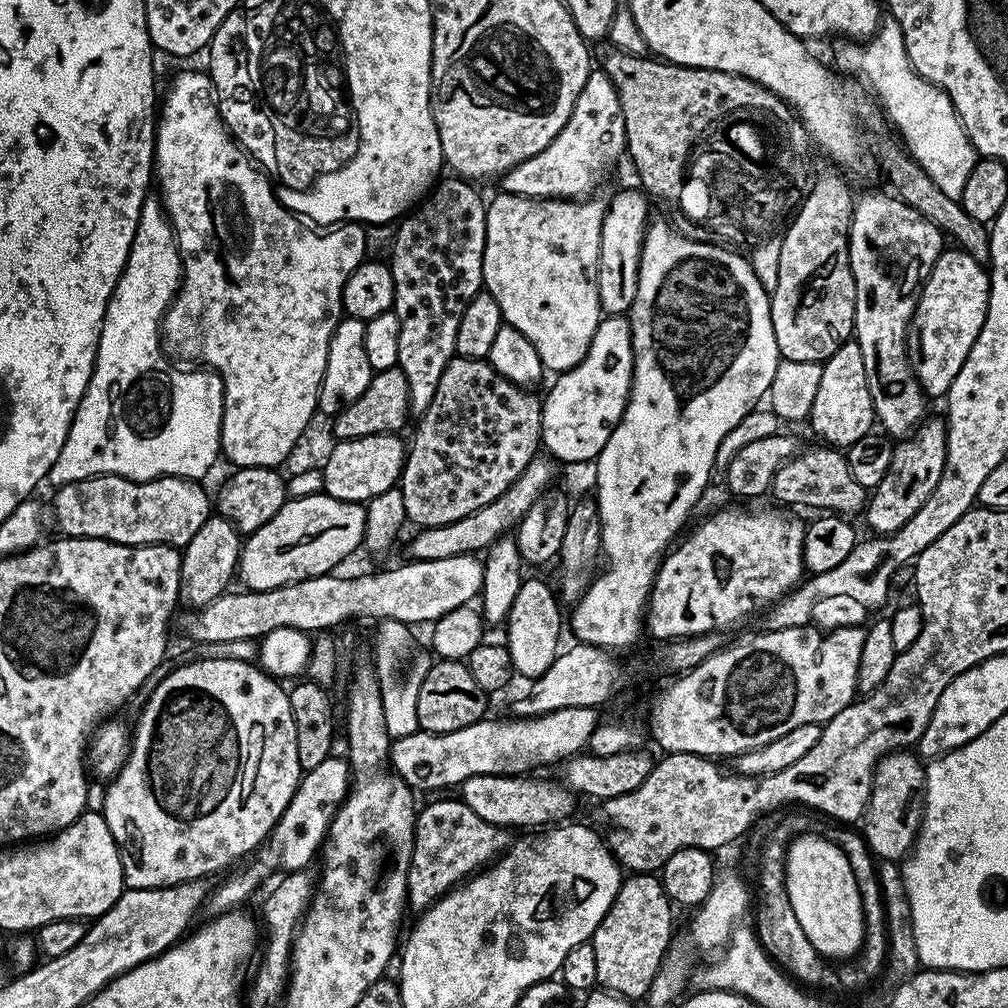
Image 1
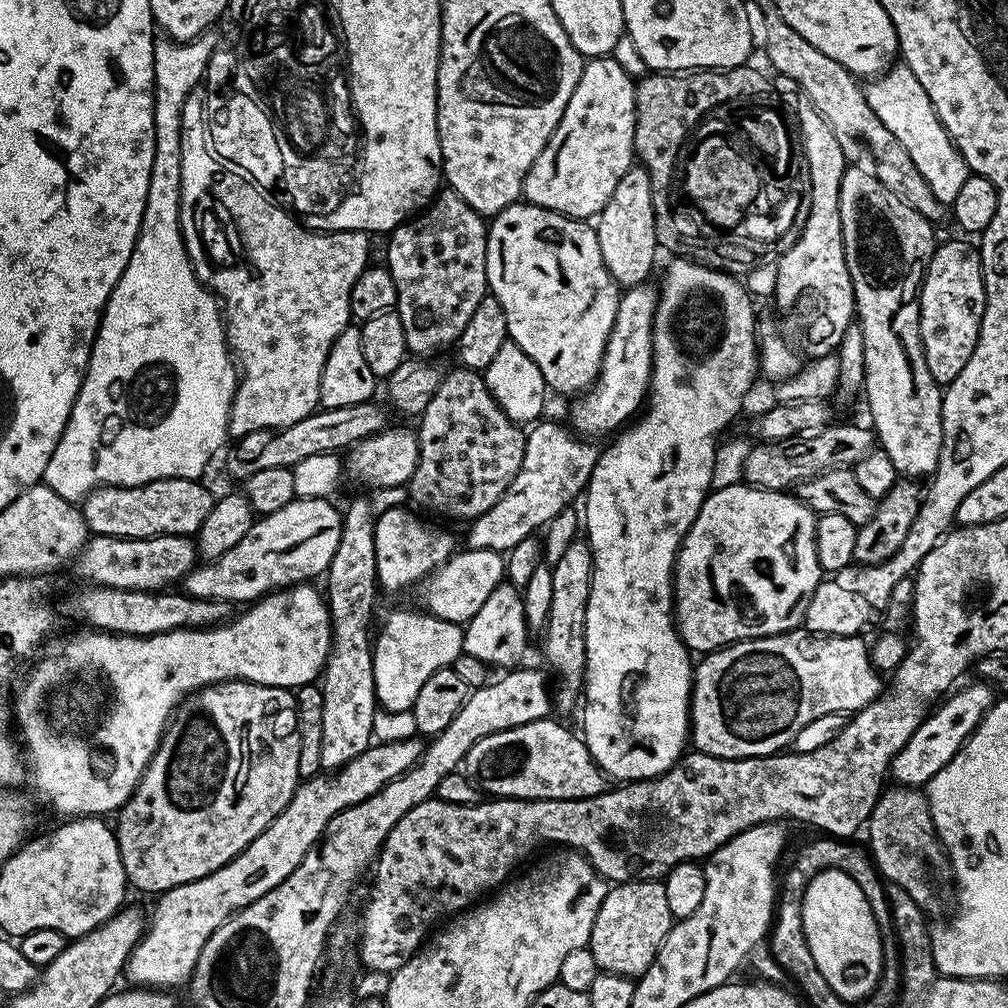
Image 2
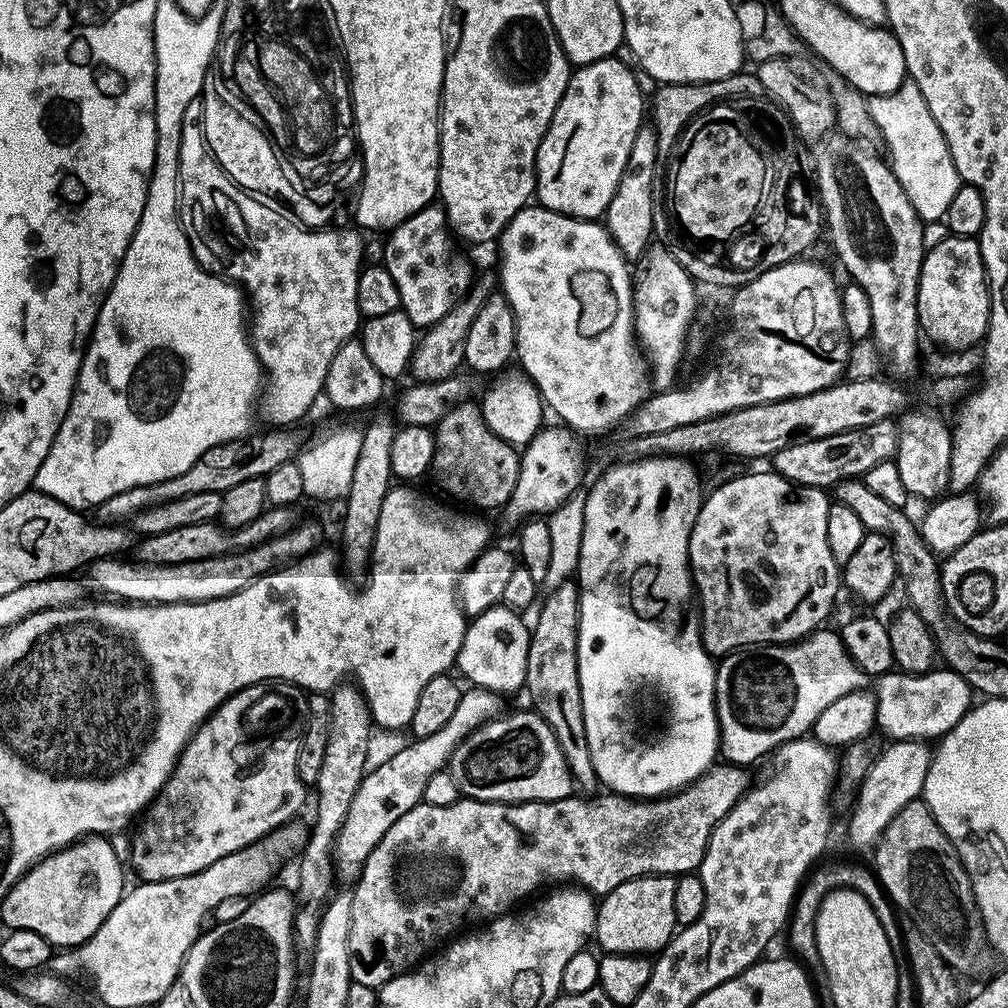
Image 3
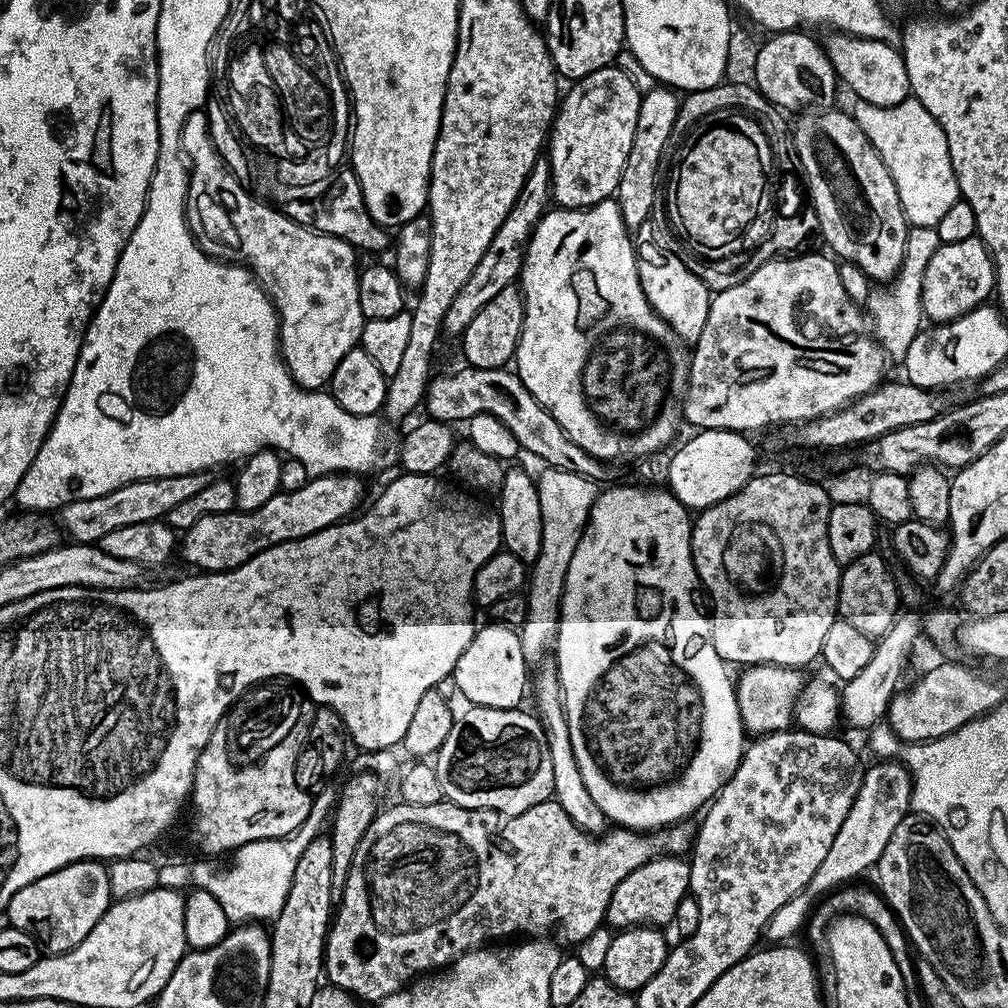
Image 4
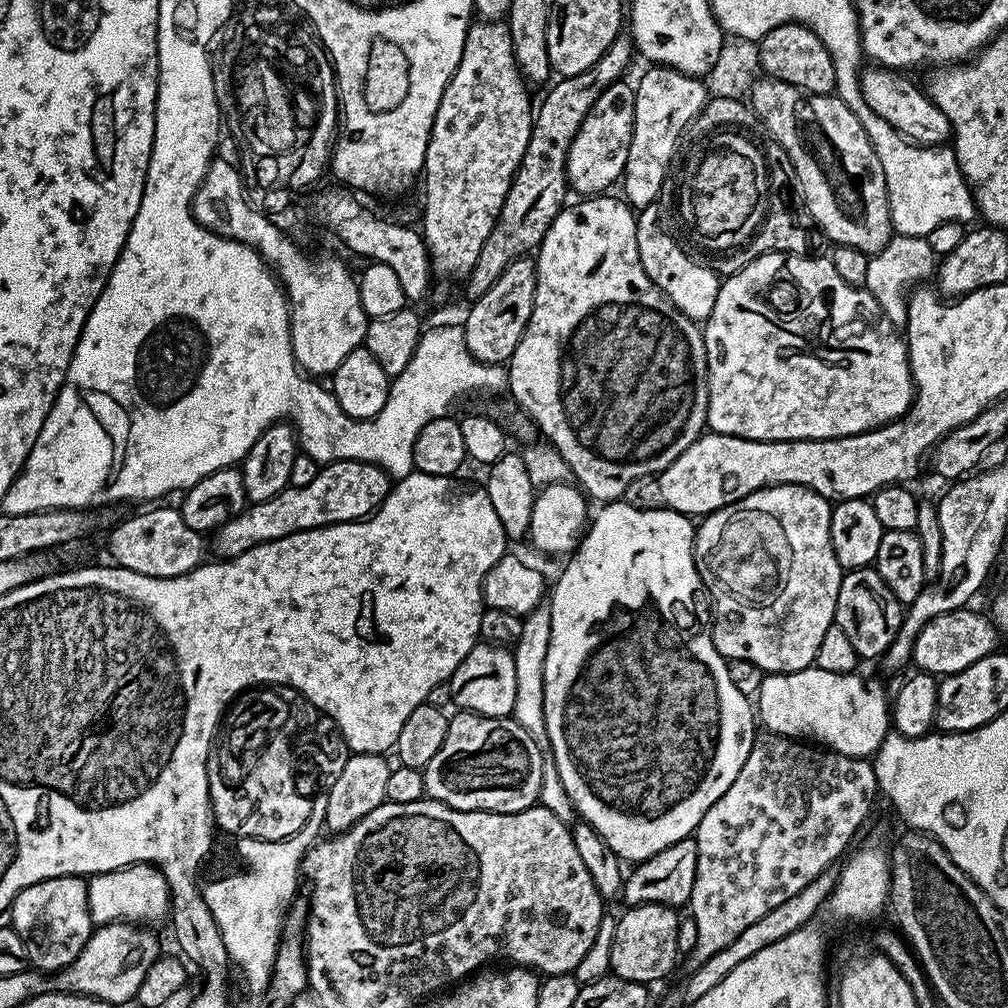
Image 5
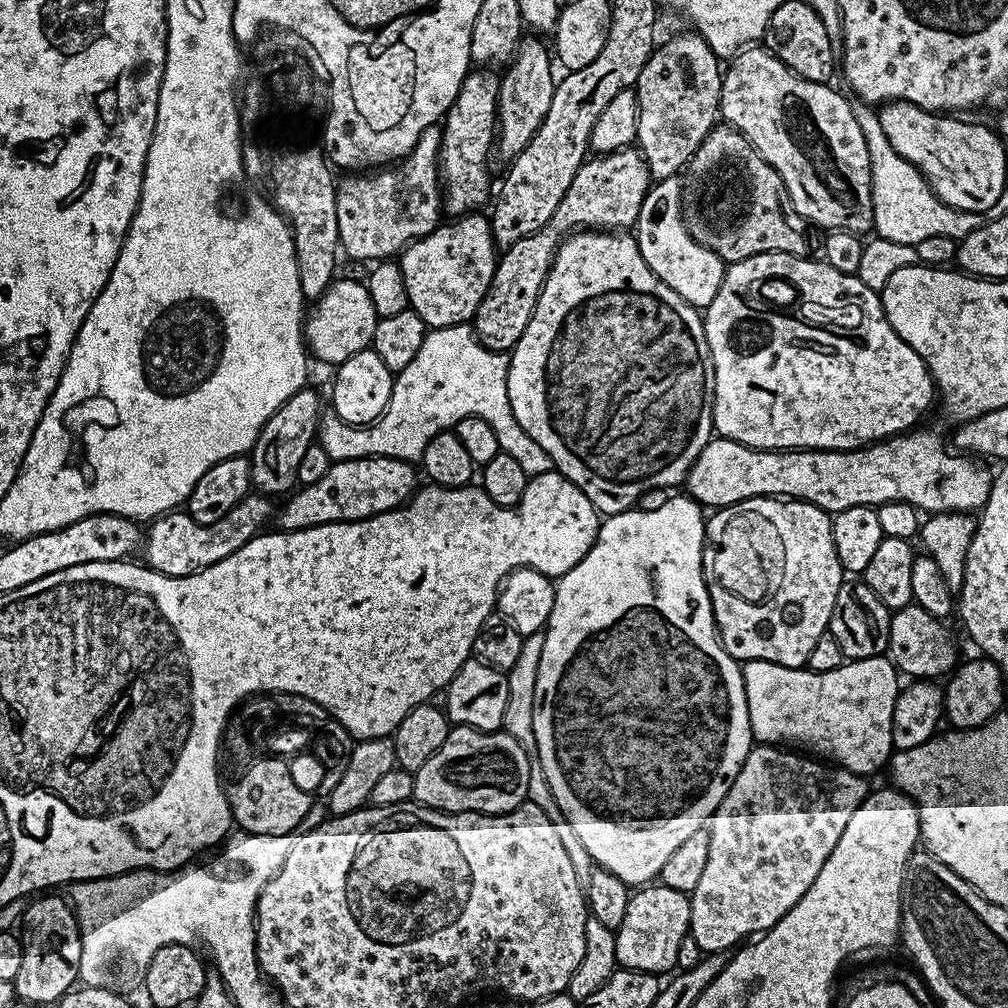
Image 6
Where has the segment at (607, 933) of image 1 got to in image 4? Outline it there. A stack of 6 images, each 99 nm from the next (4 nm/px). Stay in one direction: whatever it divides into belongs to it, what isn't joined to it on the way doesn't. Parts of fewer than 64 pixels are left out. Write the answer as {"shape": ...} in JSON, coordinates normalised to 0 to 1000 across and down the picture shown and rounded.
{"shape":[[[654,849],[651,853],[633,859],[605,887],[602,916],[608,922],[633,921],[636,919],[659,919],[673,903],[673,895],[684,888],[686,856],[674,849]]]}

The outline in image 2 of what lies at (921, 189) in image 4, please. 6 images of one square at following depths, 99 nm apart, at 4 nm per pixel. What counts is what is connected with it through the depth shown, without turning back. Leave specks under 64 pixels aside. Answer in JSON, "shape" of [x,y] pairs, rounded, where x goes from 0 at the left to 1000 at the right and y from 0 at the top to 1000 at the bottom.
{"shape":[[[895,62],[886,63],[880,71],[862,78],[856,84],[859,101],[863,101],[863,109],[875,117],[875,125],[899,145],[899,153],[903,153],[907,165],[911,165],[911,173],[919,177],[919,185],[927,188],[927,196],[938,204],[943,204],[946,196],[950,196],[950,188],[954,188],[954,181],[962,174],[960,162],[948,148],[948,142],[940,136],[940,131],[927,105],[923,101],[923,93],[915,89],[915,81],[907,77],[907,69],[903,69]]]}

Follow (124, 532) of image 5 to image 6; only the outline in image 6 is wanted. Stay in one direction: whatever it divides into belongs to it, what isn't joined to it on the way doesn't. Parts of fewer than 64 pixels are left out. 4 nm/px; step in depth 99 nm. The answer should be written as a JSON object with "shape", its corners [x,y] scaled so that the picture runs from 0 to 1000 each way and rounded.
{"shape":[[[247,490],[240,498],[236,498],[236,502],[232,502],[232,506],[228,506],[228,510],[223,510],[211,520],[192,518],[192,514],[188,514],[183,506],[164,508],[154,513],[142,529],[142,559],[166,571],[188,571],[204,562],[212,562],[220,558],[220,554],[232,550],[232,546],[244,542],[244,538],[259,531],[263,523],[261,520],[268,516],[272,508],[272,500],[270,504],[269,499],[271,497],[265,491]]]}

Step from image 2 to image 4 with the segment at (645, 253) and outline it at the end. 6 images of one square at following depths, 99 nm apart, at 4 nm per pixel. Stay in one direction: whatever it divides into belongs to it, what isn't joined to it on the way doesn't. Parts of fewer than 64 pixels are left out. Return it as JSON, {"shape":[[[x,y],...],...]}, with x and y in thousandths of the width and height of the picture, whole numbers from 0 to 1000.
{"shape":[[[652,85],[638,92],[633,109],[633,125],[629,129],[629,141],[617,169],[617,177],[611,186],[610,199],[615,203],[615,211],[624,228],[635,226],[643,218],[647,205],[651,202],[651,166],[655,154],[663,147],[663,138],[673,117],[676,96],[662,85]]]}

